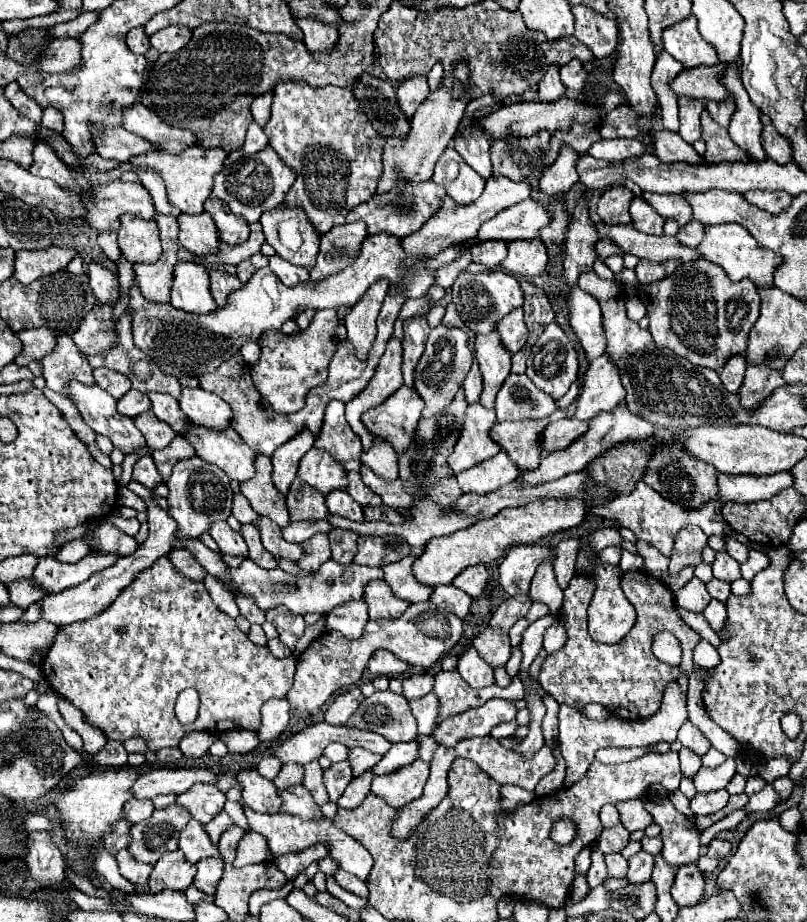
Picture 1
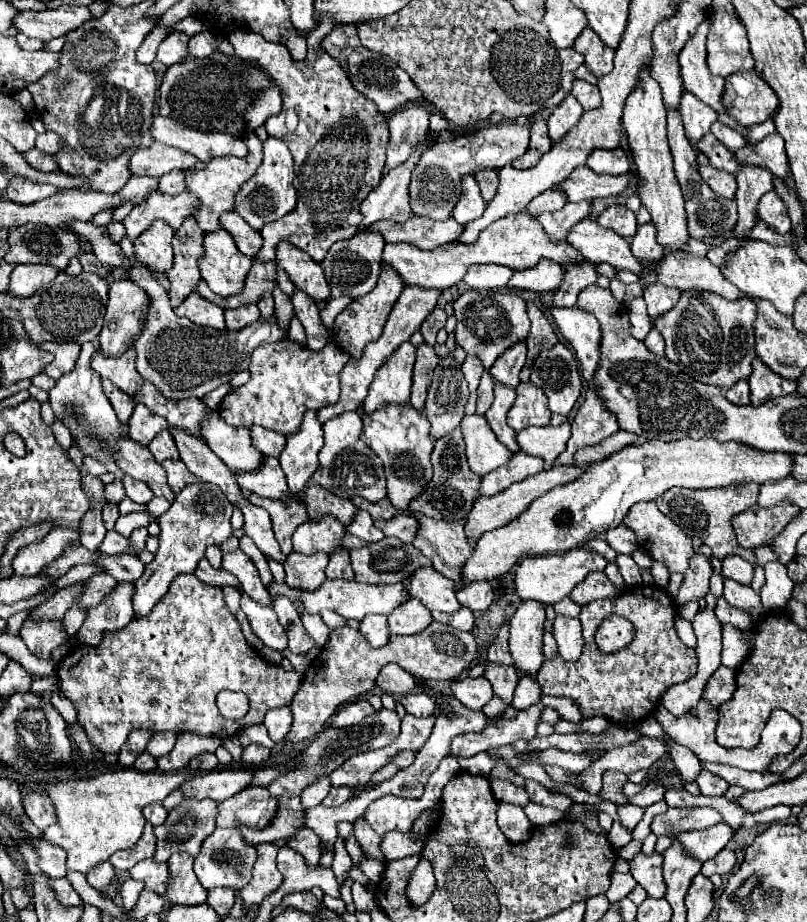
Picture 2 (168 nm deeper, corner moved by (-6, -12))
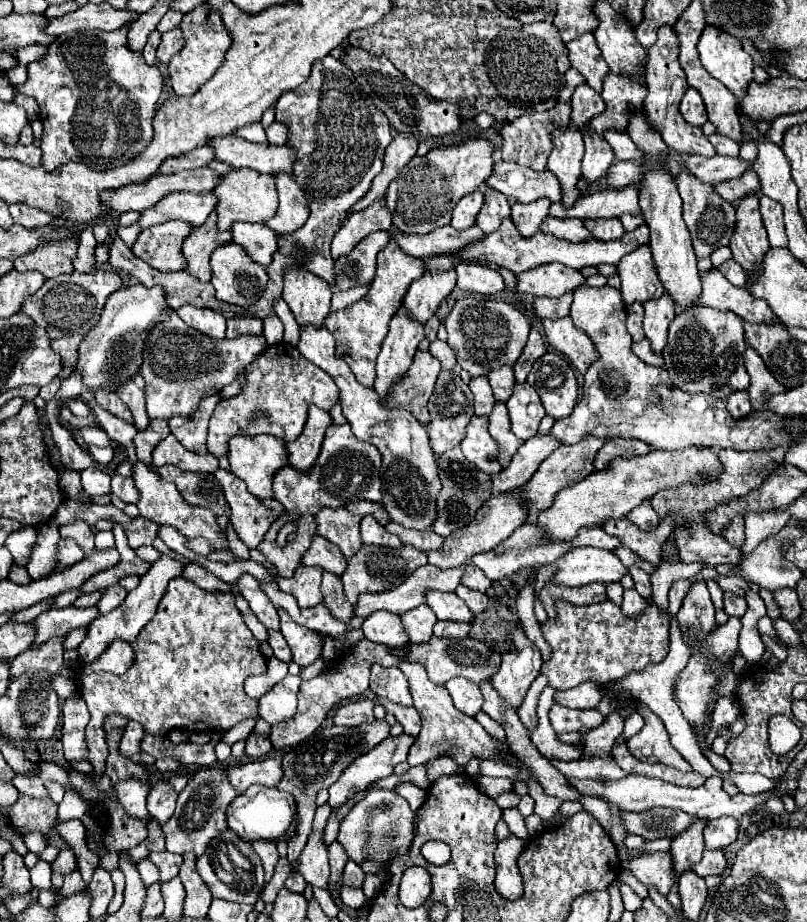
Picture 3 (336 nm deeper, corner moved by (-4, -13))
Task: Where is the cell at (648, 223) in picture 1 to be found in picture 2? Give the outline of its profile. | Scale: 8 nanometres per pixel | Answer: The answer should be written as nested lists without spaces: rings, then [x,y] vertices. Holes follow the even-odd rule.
[[[647,223],[641,225],[631,241],[631,253],[641,261],[643,265],[643,275],[641,275],[641,283],[643,287],[649,287],[653,283],[657,283],[657,275],[655,269],[659,265],[659,261],[665,255],[665,249],[659,247],[657,243],[657,233],[655,233],[655,225]]]

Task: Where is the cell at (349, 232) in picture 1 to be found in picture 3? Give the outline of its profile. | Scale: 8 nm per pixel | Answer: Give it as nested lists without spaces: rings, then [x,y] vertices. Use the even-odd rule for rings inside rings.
[[[373,232],[365,236],[355,248],[335,260],[335,290],[349,290],[355,286],[369,286],[375,278],[375,260],[379,250],[389,242],[389,232]]]

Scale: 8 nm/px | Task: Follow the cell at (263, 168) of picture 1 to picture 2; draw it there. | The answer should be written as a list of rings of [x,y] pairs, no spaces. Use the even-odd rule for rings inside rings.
[[[269,137],[263,143],[263,163],[257,169],[255,177],[251,177],[243,189],[237,195],[237,205],[235,211],[253,227],[253,229],[261,229],[265,223],[277,221],[281,217],[285,217],[287,213],[291,213],[295,209],[297,203],[297,193],[295,187],[291,185],[293,181],[293,159],[291,153],[287,149],[287,145],[275,137]]]

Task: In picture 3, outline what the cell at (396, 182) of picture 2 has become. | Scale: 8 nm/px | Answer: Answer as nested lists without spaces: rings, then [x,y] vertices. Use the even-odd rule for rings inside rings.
[[[385,196],[375,200],[365,210],[351,212],[331,242],[333,260],[337,260],[341,254],[347,254],[349,250],[353,250],[353,246],[367,234],[377,232],[377,230],[389,230],[391,226],[393,226],[393,212],[387,208]]]

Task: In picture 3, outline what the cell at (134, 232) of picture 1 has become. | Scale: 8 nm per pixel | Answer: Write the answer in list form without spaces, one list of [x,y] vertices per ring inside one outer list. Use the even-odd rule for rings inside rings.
[[[169,220],[155,224],[139,234],[133,244],[133,254],[145,260],[149,266],[161,272],[185,270],[185,258],[181,254],[181,242],[193,228],[181,220]]]

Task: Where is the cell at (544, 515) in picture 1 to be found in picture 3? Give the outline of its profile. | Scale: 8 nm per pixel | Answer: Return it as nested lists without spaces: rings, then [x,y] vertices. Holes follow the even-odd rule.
[[[687,446],[677,452],[653,450],[645,456],[615,458],[605,470],[591,472],[577,484],[557,492],[553,504],[539,512],[535,526],[545,532],[541,544],[549,542],[571,542],[581,528],[603,526],[607,518],[625,518],[643,500],[653,498],[659,490],[679,488],[683,484],[699,486],[703,482],[717,480],[721,476],[721,460],[709,446]]]

